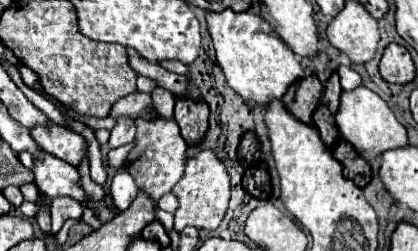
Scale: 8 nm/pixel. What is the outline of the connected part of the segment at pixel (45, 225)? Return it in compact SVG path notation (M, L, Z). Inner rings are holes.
M43 199L39 201L39 205L43 207L43 211L39 211L39 215L37 215L35 219L37 219L37 223L39 223L41 231L43 231L45 235L51 235L51 219L49 219L49 207L43 203Z

